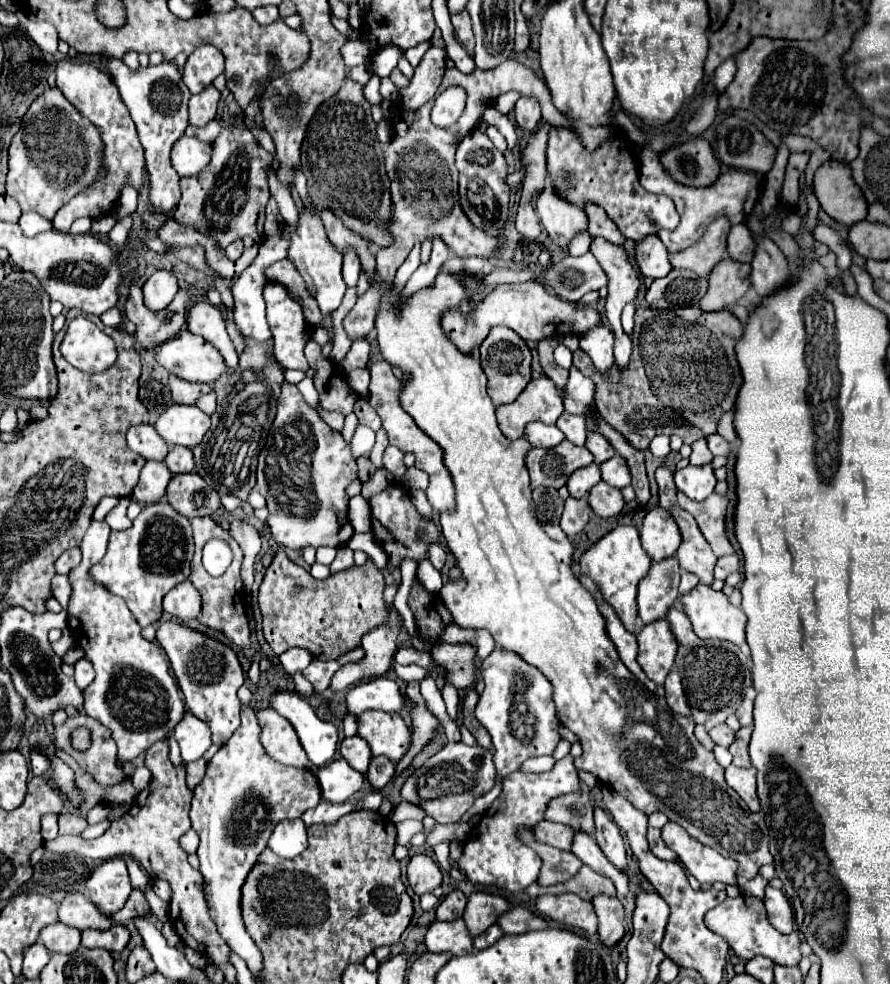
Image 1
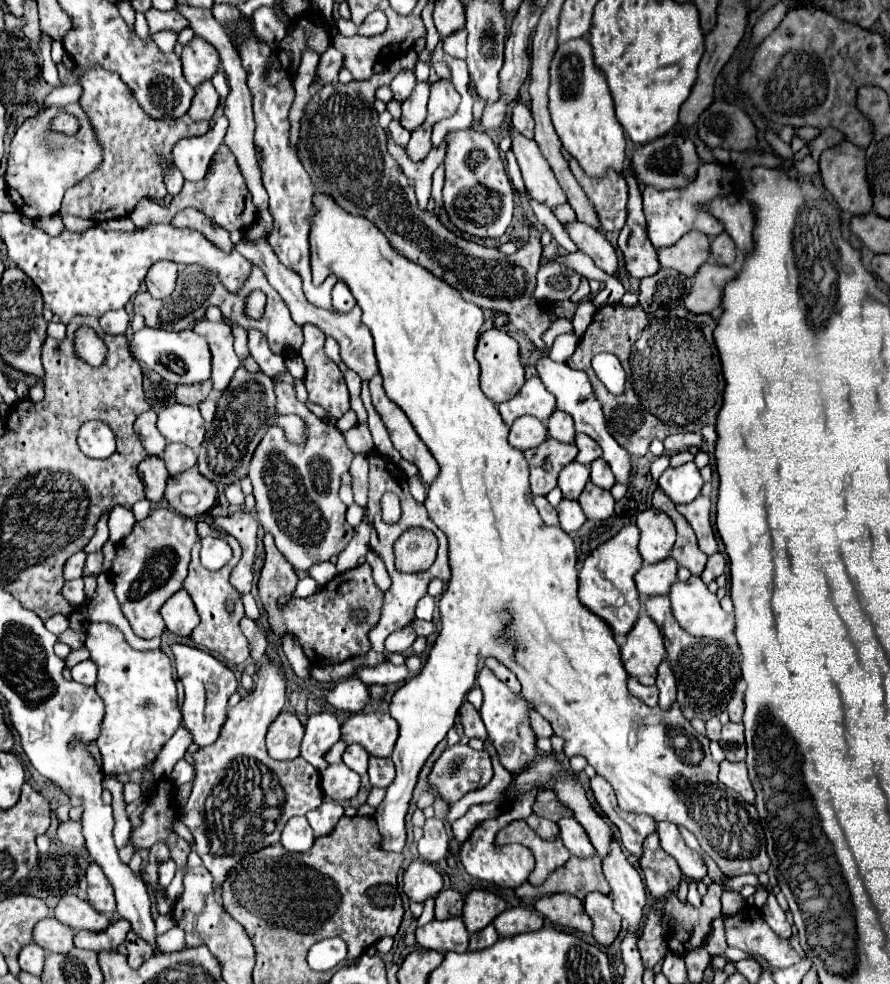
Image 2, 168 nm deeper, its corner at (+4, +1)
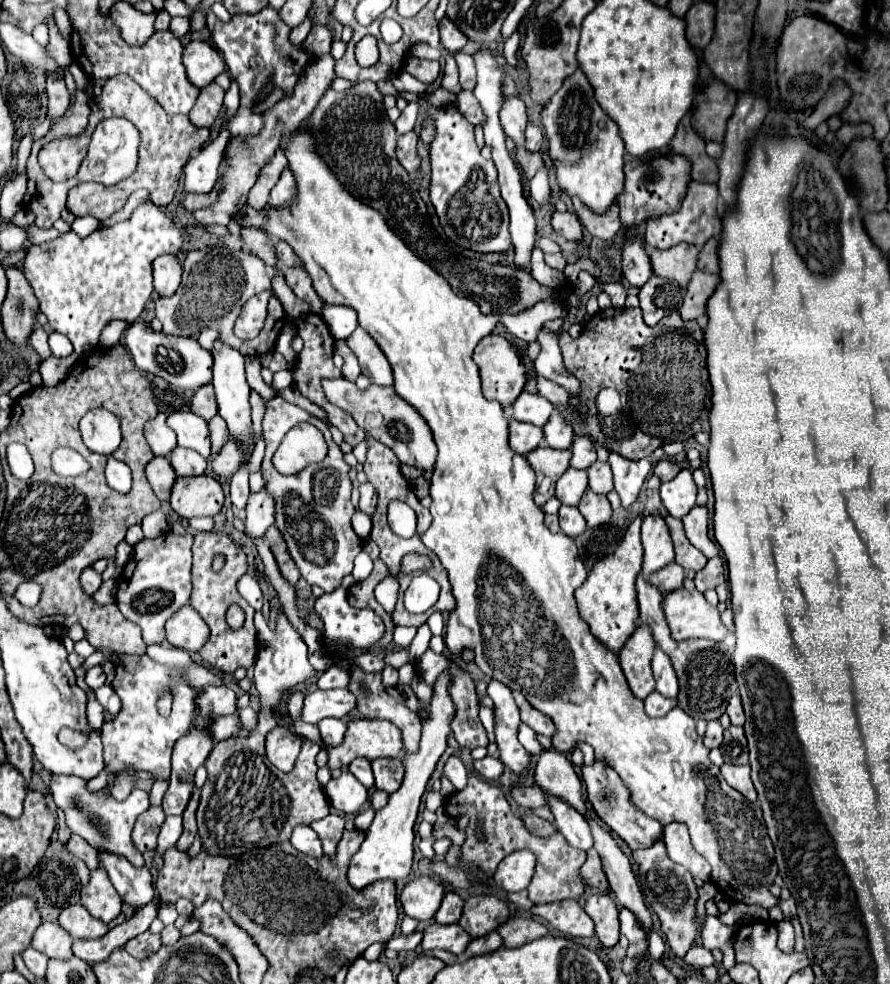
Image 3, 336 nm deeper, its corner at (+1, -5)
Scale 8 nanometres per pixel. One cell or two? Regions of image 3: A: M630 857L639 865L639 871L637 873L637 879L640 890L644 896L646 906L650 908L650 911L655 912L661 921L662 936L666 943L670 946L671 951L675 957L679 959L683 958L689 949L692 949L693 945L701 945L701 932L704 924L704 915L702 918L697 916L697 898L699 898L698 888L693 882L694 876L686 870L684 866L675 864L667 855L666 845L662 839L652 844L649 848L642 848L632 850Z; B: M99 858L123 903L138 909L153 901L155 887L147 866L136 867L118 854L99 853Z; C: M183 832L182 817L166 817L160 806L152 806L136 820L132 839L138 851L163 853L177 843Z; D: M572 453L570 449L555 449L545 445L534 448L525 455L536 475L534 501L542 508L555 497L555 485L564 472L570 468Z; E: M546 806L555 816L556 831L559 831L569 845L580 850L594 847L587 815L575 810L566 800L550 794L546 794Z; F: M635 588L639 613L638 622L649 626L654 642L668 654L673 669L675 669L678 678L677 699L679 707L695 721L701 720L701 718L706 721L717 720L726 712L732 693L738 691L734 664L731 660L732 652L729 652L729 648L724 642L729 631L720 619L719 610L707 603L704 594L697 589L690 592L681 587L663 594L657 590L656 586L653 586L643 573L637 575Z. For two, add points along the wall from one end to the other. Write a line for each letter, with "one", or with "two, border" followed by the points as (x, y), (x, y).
A: one
B: one
C: two, border (166, 817), (162, 821), (157, 834), (156, 849)
D: one
E: one
F: two, border (663, 594), (661, 609), (669, 633), (674, 639), (679, 641), (706, 638), (723, 641)

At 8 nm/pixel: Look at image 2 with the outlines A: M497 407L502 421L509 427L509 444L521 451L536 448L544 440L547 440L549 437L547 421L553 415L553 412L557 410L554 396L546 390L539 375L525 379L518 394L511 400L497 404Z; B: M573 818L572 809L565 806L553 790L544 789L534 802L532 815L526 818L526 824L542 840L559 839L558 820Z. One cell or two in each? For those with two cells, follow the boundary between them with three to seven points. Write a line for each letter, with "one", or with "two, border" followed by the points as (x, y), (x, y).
A: two, border (546, 423), (532, 415), (524, 414), (508, 426)
B: two, border (533, 813), (545, 819), (557, 823)

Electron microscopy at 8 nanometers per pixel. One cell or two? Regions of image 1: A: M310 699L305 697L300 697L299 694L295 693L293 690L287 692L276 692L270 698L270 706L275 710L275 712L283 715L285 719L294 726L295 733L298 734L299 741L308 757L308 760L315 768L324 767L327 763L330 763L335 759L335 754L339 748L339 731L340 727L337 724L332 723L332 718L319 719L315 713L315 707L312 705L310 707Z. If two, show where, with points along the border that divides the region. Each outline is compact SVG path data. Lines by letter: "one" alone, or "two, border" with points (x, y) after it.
A: one

